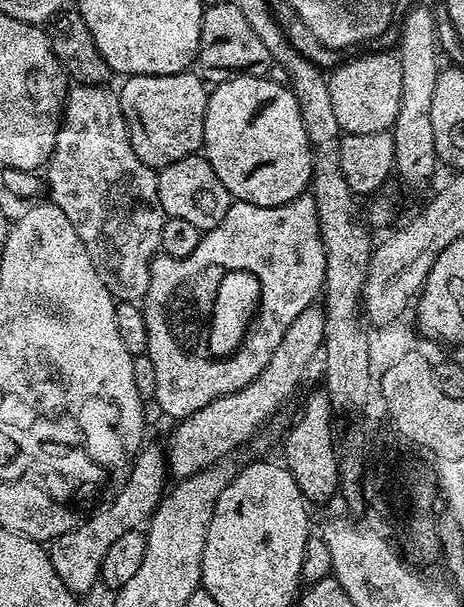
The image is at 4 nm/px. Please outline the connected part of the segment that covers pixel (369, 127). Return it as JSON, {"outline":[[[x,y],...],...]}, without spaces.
{"outline":[[[364,54],[361,58],[341,61],[335,70],[327,75],[331,107],[344,134],[369,134],[391,131],[402,104],[402,68],[400,59],[392,54]]]}

